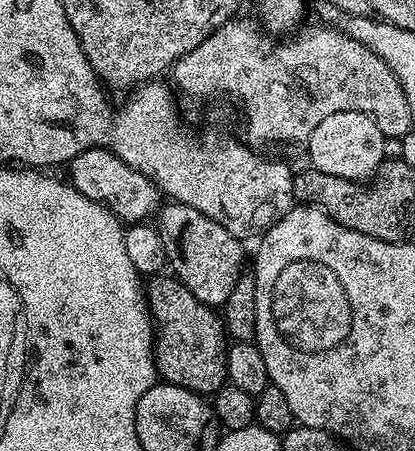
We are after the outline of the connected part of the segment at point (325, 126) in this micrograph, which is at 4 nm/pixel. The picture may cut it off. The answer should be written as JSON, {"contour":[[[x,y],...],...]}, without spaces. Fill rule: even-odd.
{"contour":[[[334,112],[315,127],[306,146],[309,164],[323,174],[347,181],[363,182],[373,178],[383,165],[387,138],[378,123],[366,112]]]}

